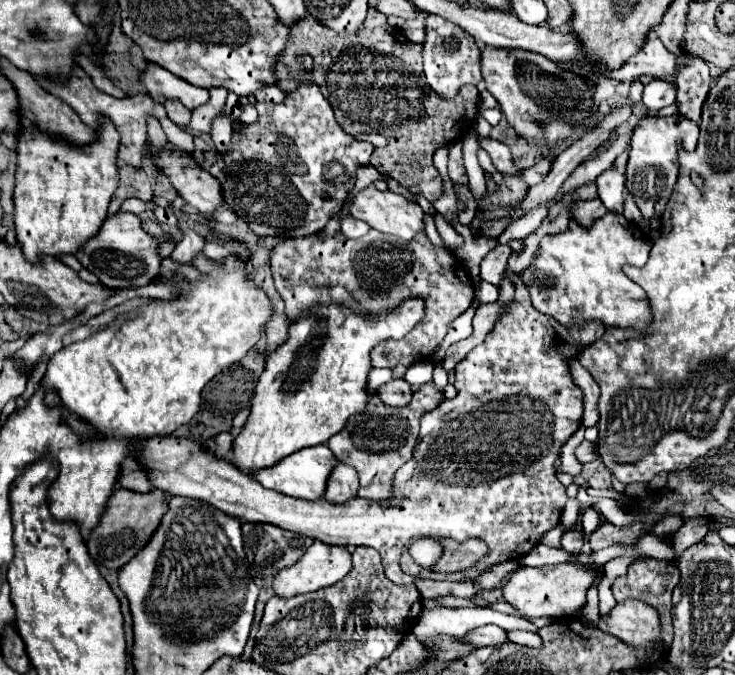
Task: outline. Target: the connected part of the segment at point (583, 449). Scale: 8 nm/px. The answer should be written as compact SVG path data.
M582 441L580 445L578 445L578 449L576 449L576 457L578 457L578 461L580 463L588 463L588 461L594 461L596 457L598 457L598 449L596 449L596 445L594 443L590 443L590 441Z

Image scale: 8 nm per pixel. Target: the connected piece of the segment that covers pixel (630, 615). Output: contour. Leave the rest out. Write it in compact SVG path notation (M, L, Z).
M636 599L618 603L606 619L600 619L598 627L626 641L626 645L652 645L662 631L656 609Z

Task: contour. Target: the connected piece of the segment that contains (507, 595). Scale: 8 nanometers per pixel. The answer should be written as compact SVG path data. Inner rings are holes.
M560 563L548 567L520 567L514 571L504 585L504 599L526 619L536 619L542 615L566 617L586 603L586 591L594 581L594 571L580 567L576 563Z

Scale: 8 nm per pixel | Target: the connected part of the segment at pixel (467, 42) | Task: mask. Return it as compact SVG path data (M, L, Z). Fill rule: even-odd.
M428 15L424 41L424 75L432 85L434 93L438 93L442 99L454 99L462 85L480 83L482 81L480 49L476 47L474 37L470 37L464 29L438 15Z

